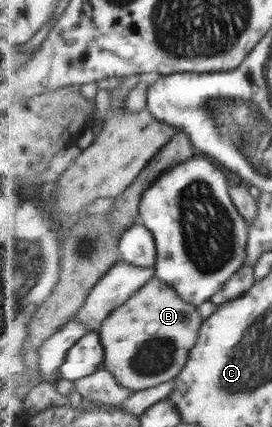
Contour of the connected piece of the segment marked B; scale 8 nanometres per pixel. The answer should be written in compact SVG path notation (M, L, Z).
M160 278L146 282L122 307L114 309L98 331L103 340L103 367L112 371L120 385L138 392L175 379L199 341L204 320L196 305L184 302L175 288Z

